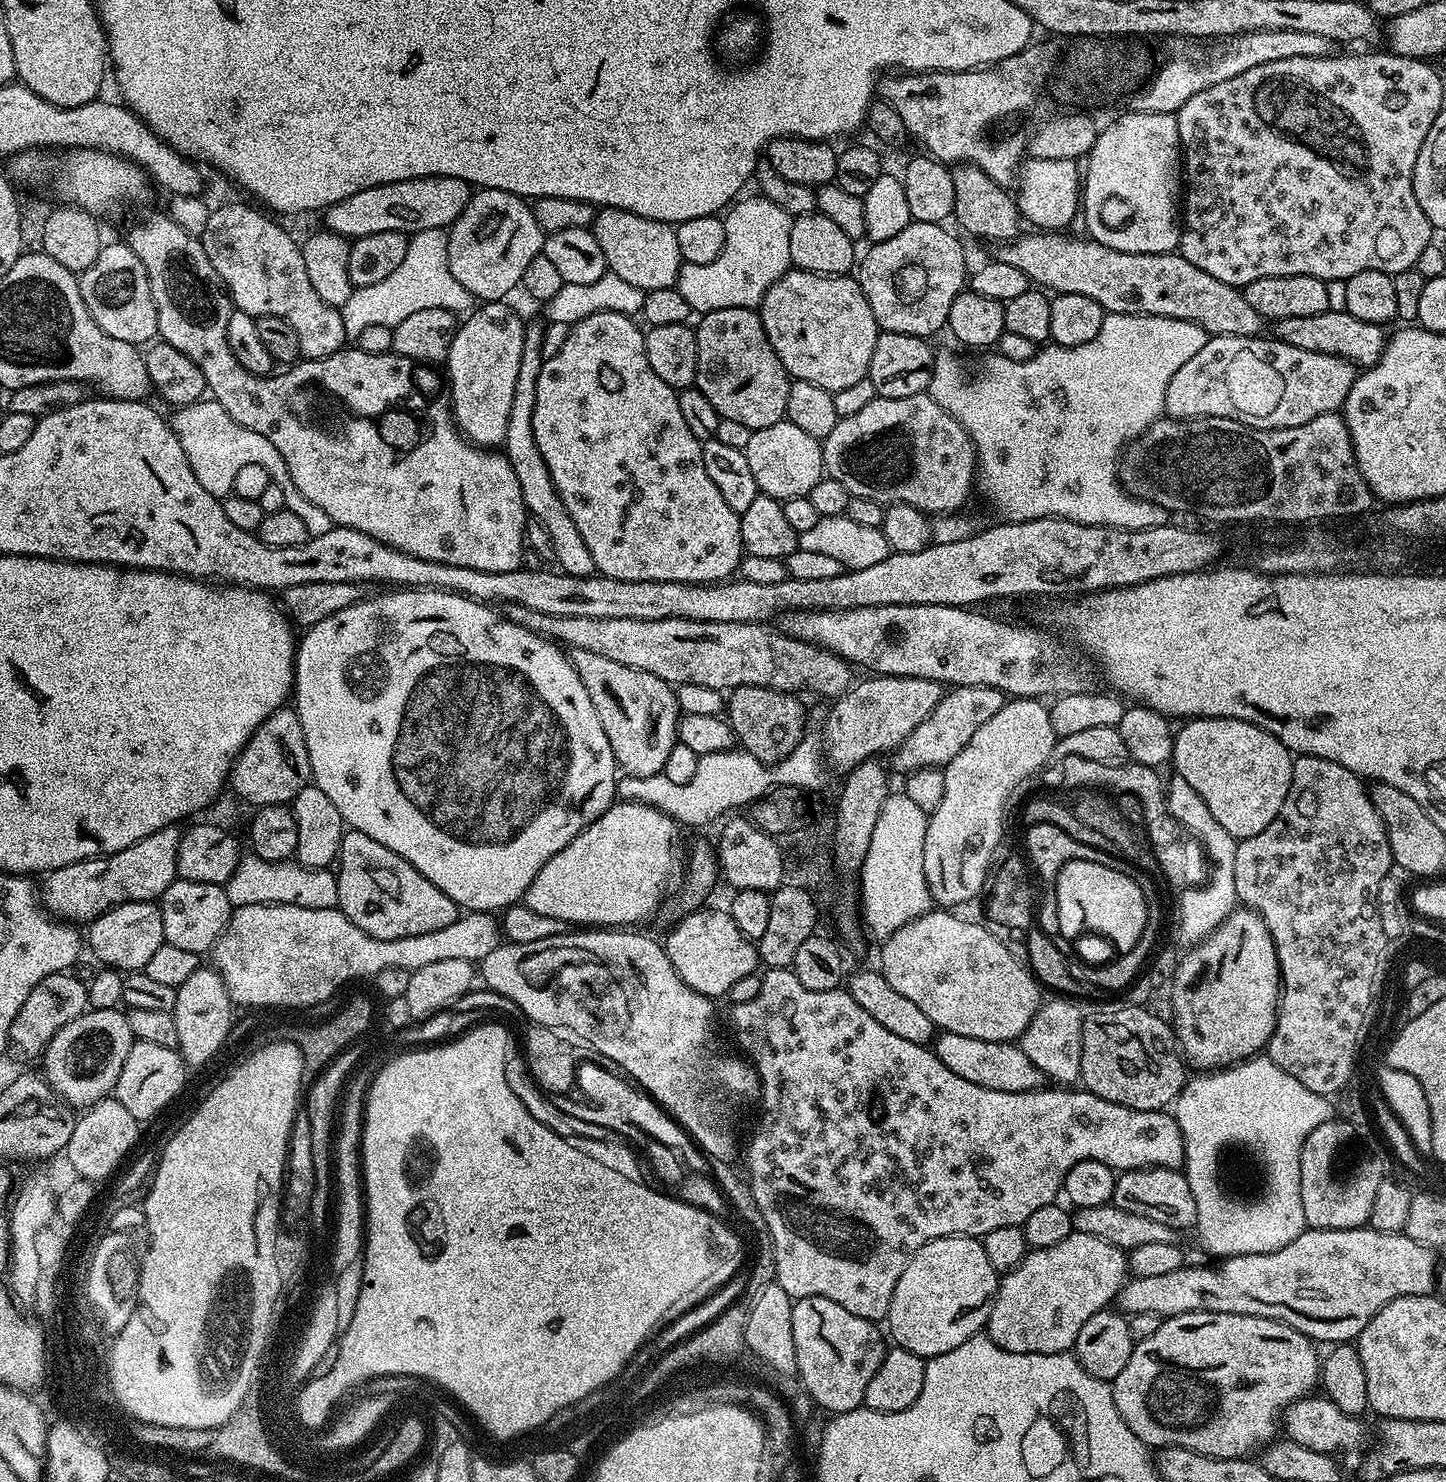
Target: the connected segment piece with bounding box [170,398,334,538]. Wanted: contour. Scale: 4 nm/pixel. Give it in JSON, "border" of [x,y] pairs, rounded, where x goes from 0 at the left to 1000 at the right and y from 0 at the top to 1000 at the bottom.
{"border":[[[142,269],[118,279],[120,280],[118,281],[119,289],[124,296],[126,304],[129,304],[131,317],[134,317],[134,323],[140,325],[140,329],[144,333],[150,336],[158,334],[163,330],[160,329],[163,327],[163,321],[168,316],[175,313],[176,315],[180,316],[183,318],[183,322],[186,325],[196,329],[197,339],[199,339],[202,345],[211,353],[214,363],[228,360],[231,355],[231,352],[222,342],[217,341],[208,332],[205,331],[198,317],[198,312],[195,312],[195,306],[192,306],[192,304],[189,304],[189,300],[184,298],[181,293],[176,293],[176,290],[170,290],[170,287],[162,285],[162,282],[159,282],[156,277],[154,277],[150,270]]]}

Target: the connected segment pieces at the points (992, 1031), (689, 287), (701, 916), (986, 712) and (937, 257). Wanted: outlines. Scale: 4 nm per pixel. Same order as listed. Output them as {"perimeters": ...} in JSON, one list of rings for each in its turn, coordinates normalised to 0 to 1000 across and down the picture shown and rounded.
{"perimeters":[[[[642,614],[618,626],[609,636],[611,638],[609,640],[607,655],[618,668],[621,668],[621,671],[624,671],[624,673],[629,673],[629,676],[632,676],[648,694],[665,698],[668,700],[702,702],[719,679],[720,667],[713,655],[700,646],[699,641],[687,630],[661,617],[664,617],[658,614]]],[[[521,131],[515,138],[515,146],[503,146],[502,166],[494,177],[488,178],[471,177],[467,188],[467,195],[474,201],[479,211],[486,212],[503,208],[519,208],[525,206],[526,202],[548,180],[546,174],[546,152],[548,146],[535,139],[529,132]]],[[[485,611],[475,618],[470,619],[464,624],[465,630],[459,632],[459,643],[463,646],[469,660],[474,663],[483,671],[490,673],[503,673],[505,665],[516,657],[523,656],[524,640],[521,635],[510,628],[508,619],[500,612],[490,613]]],[[[665,462],[654,466],[647,479],[637,489],[632,490],[631,495],[622,502],[616,505],[616,520],[627,522],[634,521],[636,518],[652,519],[660,511],[663,511],[663,509],[665,509],[668,501],[674,498],[676,490],[679,490],[679,487],[687,484],[687,482],[693,479],[696,474],[694,468],[694,464],[683,464],[681,462]]],[[[630,150],[617,161],[604,164],[601,170],[594,173],[595,195],[596,198],[599,198],[599,204],[602,204],[607,222],[645,228],[649,221],[655,219],[657,204],[660,204],[660,201],[667,194],[668,184],[667,186],[667,167],[654,155],[653,151]]]]}

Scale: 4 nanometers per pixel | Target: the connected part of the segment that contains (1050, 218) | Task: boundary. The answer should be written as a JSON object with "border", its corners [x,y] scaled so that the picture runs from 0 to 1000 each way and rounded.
{"border":[[[711,107],[701,119],[701,134],[705,145],[719,155],[736,155],[748,140],[748,116],[743,108]]]}

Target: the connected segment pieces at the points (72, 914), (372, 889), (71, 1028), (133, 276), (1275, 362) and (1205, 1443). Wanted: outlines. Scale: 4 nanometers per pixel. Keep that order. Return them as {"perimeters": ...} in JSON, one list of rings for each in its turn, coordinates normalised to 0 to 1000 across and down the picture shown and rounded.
{"perimeters":[[[[124,558],[113,559],[90,571],[87,574],[82,574],[75,578],[66,578],[57,582],[48,582],[48,584],[43,584],[40,587],[33,589],[30,592],[30,599],[27,600],[26,604],[31,613],[37,618],[53,625],[58,625],[67,621],[72,615],[81,613],[87,609],[110,608],[111,604],[123,593],[122,590],[122,580],[124,573],[126,561]]],[[[239,561],[234,580],[235,586],[231,588],[235,607],[234,612],[241,617],[242,622],[245,622],[245,625],[253,628],[253,630],[265,634],[286,633],[286,630],[297,630],[297,628],[306,628],[306,625],[311,625],[311,622],[315,621],[317,611],[311,605],[306,603],[306,601],[303,601],[303,598],[296,594],[288,586],[272,576],[272,574],[267,574],[264,568],[259,568],[259,565],[250,561]]],[[[82,679],[59,682],[51,690],[46,690],[43,695],[33,704],[30,709],[30,728],[42,743],[57,749],[62,745],[73,742],[80,735],[82,725],[84,725],[84,717],[90,711],[93,703],[88,685]]],[[[73,164],[69,168],[65,179],[55,184],[55,198],[68,220],[76,228],[90,231],[95,233],[102,233],[109,229],[109,215],[101,179],[90,169],[88,164]]],[[[838,227],[809,255],[809,260],[806,263],[805,278],[808,281],[817,283],[825,283],[829,281],[840,282],[851,282],[857,286],[865,289],[897,289],[918,278],[926,279],[931,271],[931,266],[934,266],[934,260],[939,253],[938,246],[930,240],[920,240],[916,238],[902,236],[898,233],[888,232],[883,228],[871,229],[867,227]]],[[[821,885],[814,888],[808,888],[803,890],[802,893],[792,904],[785,905],[781,919],[776,924],[776,927],[768,932],[769,940],[770,941],[770,949],[773,949],[773,954],[780,959],[781,965],[792,974],[799,978],[803,977],[820,977],[826,978],[830,981],[839,982],[840,984],[848,984],[849,985],[856,985],[864,982],[863,980],[869,974],[872,976],[877,976],[883,971],[882,961],[884,964],[884,957],[882,960],[882,952],[890,951],[894,945],[900,943],[904,943],[907,936],[911,936],[911,929],[914,928],[914,918],[911,916],[908,905],[901,901],[897,896],[893,896],[891,893],[886,893],[884,891],[873,889],[872,888],[860,888],[859,887],[848,887],[847,885]]]]}

